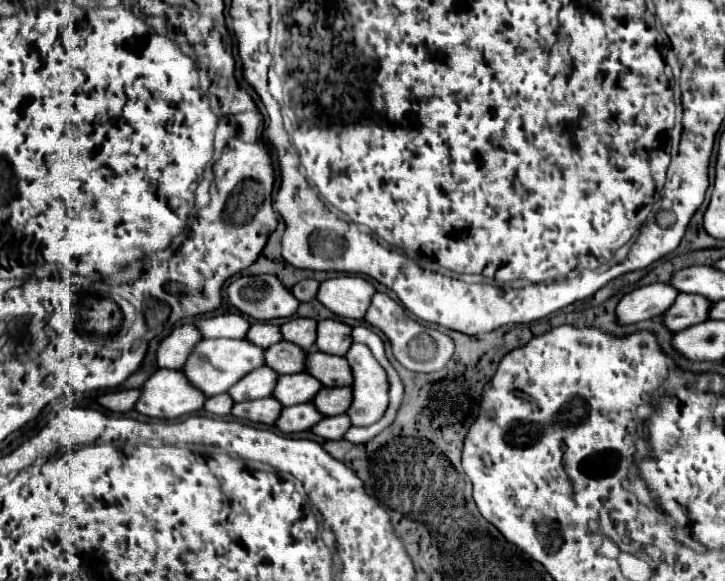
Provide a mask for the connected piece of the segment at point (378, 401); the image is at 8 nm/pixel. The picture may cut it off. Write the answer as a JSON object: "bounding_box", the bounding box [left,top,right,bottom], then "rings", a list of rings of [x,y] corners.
{"bounding_box":[346,343,388,427],"rings":[[[354,343],[346,353],[346,359],[354,375],[354,399],[346,415],[356,427],[372,425],[380,421],[380,417],[388,409],[388,375],[376,361],[376,357],[372,357],[372,351],[366,345]]]}

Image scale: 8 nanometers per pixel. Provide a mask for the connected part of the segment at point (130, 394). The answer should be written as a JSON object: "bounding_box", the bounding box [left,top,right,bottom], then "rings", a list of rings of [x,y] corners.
{"bounding_box":[98,389,140,413],"rings":[[[118,389],[118,391],[108,391],[106,395],[102,395],[98,399],[98,403],[102,407],[106,407],[108,411],[118,411],[118,413],[126,413],[132,411],[136,401],[140,399],[140,389]]]}

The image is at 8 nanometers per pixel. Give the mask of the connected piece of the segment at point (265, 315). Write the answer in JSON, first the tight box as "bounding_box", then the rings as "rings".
{"bounding_box":[228,275,300,321],"rings":[[[272,275],[236,279],[228,287],[228,299],[240,313],[260,321],[292,317],[300,305],[292,291]]]}

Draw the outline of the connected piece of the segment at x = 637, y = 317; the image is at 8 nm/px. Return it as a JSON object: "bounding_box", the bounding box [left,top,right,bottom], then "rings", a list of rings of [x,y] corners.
{"bounding_box":[616,283,680,325],"rings":[[[650,283],[638,287],[620,299],[616,307],[618,321],[622,325],[630,325],[658,317],[672,307],[678,295],[680,295],[678,289],[672,289],[672,285],[668,283]]]}

